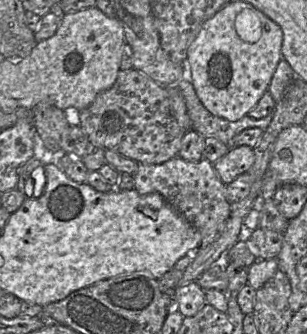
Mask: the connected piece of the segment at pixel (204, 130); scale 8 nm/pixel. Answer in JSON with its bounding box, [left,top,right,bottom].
[167,80,273,144]

